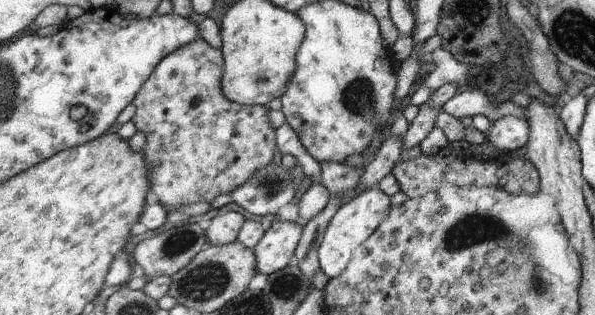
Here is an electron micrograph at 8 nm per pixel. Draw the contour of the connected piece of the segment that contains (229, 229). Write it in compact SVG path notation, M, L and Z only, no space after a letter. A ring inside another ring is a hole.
M227 211L223 215L216 215L204 224L208 243L213 246L235 243L244 221L245 217L237 211Z

